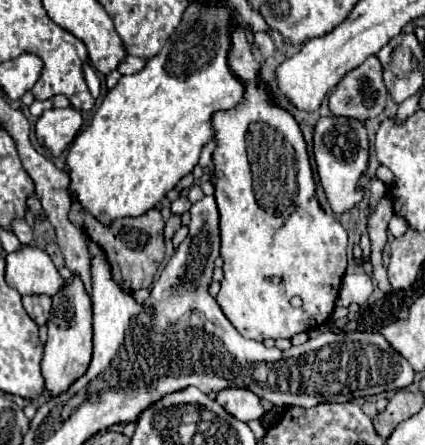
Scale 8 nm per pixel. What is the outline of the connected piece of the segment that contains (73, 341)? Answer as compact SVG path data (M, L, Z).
M73 276L73 280L53 296L53 308L47 328L49 328L49 338L43 352L41 372L45 378L45 392L49 396L59 396L59 392L67 392L67 388L75 380L79 380L83 372L87 372L87 364L91 364L91 352L93 352L91 300L77 276Z

